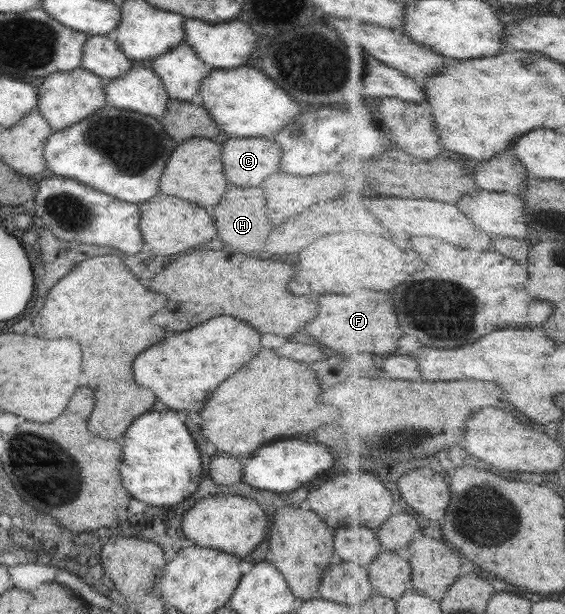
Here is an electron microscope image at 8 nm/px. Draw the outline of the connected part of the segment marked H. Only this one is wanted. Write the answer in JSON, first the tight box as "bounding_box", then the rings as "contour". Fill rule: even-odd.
{"bounding_box":[208,186,269,252],"contour":[[[230,186],[218,204],[208,210],[215,220],[217,237],[221,238],[221,242],[225,242],[233,248],[239,248],[243,252],[263,248],[263,244],[269,236],[269,226],[267,226],[263,192],[259,188]]]}

